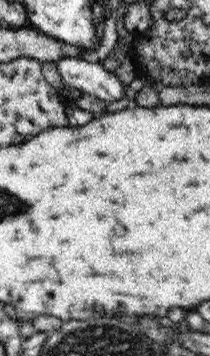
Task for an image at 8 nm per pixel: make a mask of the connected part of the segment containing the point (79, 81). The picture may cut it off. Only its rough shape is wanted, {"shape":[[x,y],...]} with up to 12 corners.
{"shape":[[88,58],[57,60],[66,87],[107,104],[126,96],[115,72]]}

